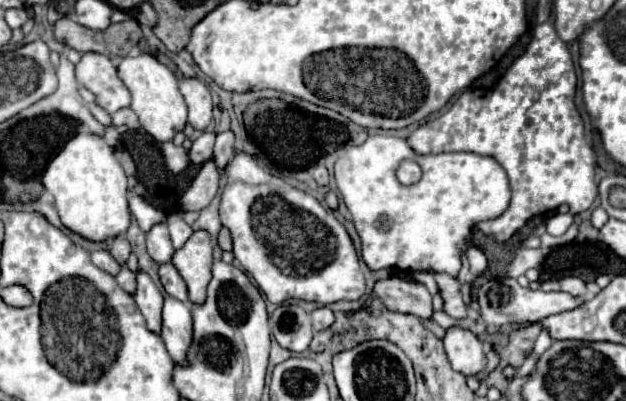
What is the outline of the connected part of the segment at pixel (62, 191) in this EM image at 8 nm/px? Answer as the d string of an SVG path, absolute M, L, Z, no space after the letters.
M78 133L72 137L46 167L42 183L54 197L54 205L64 227L72 233L88 241L104 243L128 231L130 211L126 173L114 157L114 149L108 147L102 137L90 133Z

